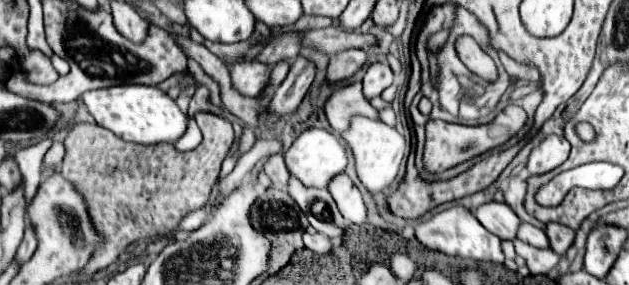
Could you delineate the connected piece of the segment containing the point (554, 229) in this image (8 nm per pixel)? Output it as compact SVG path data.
M547 223L547 237L551 243L551 249L559 255L565 255L567 249L573 245L575 241L575 229L565 227L561 223Z

